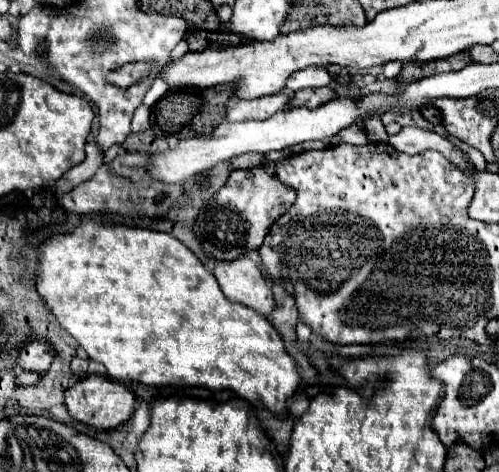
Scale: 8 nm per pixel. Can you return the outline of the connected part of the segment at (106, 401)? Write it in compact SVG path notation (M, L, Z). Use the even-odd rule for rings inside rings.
M95 373L87 375L85 379L81 379L79 383L71 385L65 391L65 405L67 405L69 415L73 419L77 419L85 425L97 427L97 429L115 429L117 425L129 421L135 411L135 403L137 403L137 397L135 397L135 391L131 389L131 385L117 383L105 375L95 375Z

